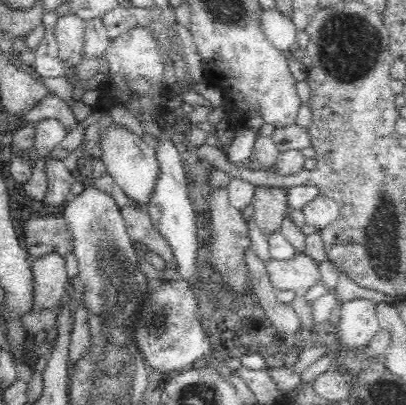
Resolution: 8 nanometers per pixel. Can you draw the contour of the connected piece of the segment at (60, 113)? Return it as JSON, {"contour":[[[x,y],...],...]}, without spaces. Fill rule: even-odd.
{"contour":[[[50,94],[35,109],[31,109],[31,111],[27,111],[27,113],[22,115],[21,121],[17,123],[17,129],[33,125],[42,121],[42,119],[56,119],[68,133],[73,131],[78,125],[78,121],[69,105],[59,99],[59,97]]]}

